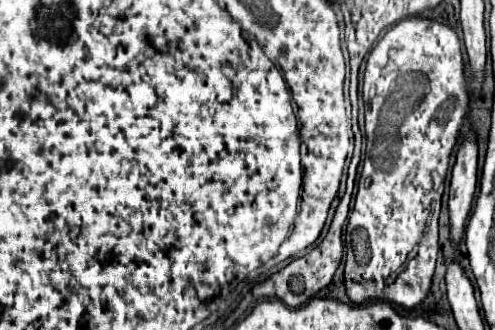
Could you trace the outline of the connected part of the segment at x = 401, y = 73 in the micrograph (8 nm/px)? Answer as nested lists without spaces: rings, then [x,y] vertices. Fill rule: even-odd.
[[[418,16],[393,26],[369,54],[363,78],[363,100],[367,156],[355,206],[347,224],[345,286],[349,298],[357,304],[367,298],[381,298],[403,308],[415,308],[423,302],[431,286],[440,250],[438,220],[442,197],[438,196],[441,196],[444,187],[434,189],[434,185],[442,186],[444,181],[433,181],[433,174],[445,180],[449,154],[455,146],[455,138],[469,104],[463,56],[455,30]]]

